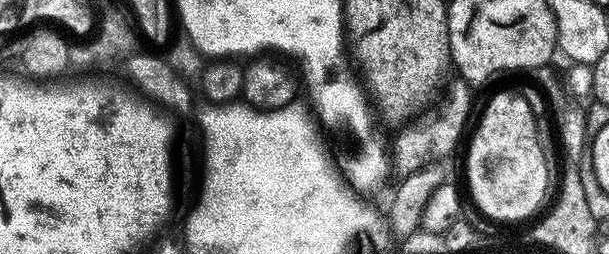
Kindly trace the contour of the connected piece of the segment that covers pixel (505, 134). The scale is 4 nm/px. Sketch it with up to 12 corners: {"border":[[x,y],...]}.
{"border":[[523,93],[488,102],[468,190],[494,221],[535,210],[546,147]]}

